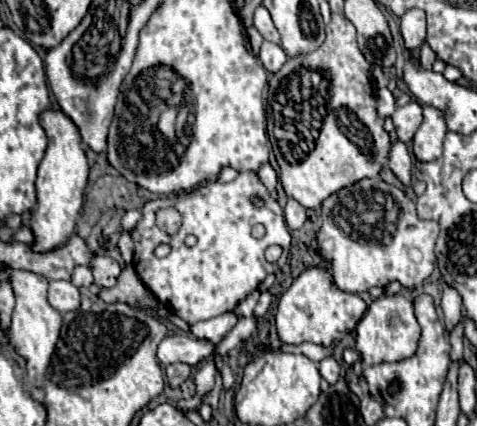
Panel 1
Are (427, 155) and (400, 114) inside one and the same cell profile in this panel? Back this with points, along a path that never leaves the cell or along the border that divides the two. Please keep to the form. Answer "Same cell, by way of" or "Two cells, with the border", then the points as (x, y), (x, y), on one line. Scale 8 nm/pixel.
Two cells, with the border (411, 145), (413, 142), (414, 135), (416, 134), (416, 131), (418, 131), (418, 129), (420, 128), (420, 125), (423, 121), (423, 109), (421, 104)

